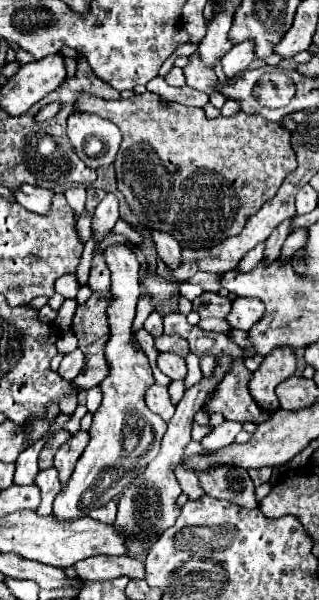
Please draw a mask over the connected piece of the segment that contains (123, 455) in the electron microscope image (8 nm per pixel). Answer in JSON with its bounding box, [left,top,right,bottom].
[53,243,167,519]

